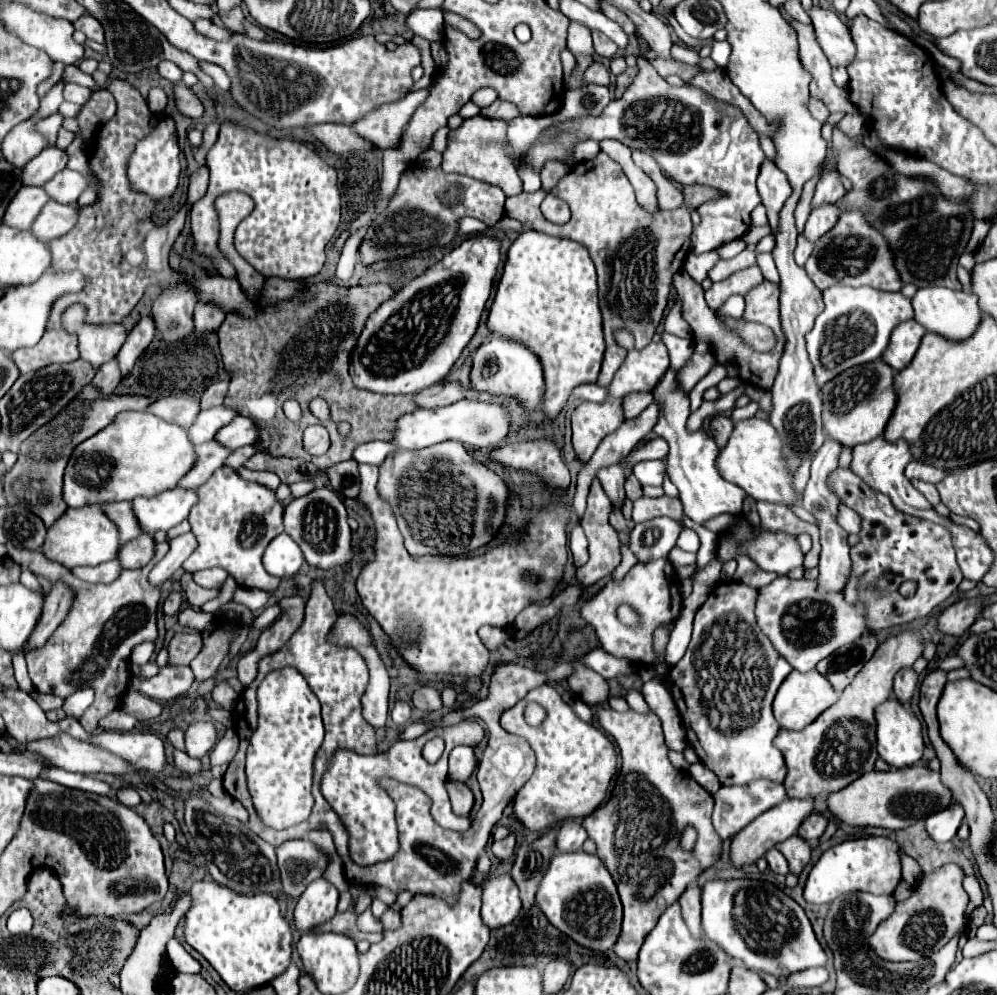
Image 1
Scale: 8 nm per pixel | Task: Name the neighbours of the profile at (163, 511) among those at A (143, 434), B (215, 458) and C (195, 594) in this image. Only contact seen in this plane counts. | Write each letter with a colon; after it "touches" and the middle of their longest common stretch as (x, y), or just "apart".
A: touches (154, 495)
B: touches (185, 489)
C: apart

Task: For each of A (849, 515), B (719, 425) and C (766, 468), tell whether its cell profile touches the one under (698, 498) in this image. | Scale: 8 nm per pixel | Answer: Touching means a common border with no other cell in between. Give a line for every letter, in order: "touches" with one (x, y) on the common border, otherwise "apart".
A: apart
B: touches (713, 437)
C: touches (727, 479)

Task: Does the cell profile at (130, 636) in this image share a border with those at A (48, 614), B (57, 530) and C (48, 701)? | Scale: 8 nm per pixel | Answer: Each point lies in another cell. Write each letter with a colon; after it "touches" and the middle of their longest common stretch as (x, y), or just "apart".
A: touches (64, 616)
B: touches (53, 561)
C: touches (49, 693)

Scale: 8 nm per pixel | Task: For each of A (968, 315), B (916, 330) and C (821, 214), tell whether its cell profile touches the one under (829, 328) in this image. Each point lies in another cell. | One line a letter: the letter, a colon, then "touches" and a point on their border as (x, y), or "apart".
A: touches (912, 308)
B: touches (891, 333)
C: apart

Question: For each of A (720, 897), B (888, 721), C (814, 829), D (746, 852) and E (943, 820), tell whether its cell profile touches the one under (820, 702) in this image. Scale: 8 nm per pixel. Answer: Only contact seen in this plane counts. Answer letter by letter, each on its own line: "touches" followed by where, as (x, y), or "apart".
A: apart
B: apart
C: apart
D: apart
E: apart

